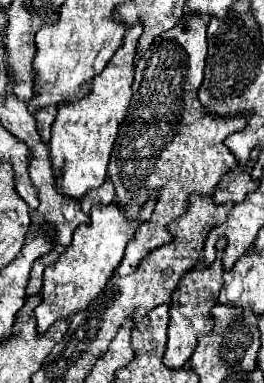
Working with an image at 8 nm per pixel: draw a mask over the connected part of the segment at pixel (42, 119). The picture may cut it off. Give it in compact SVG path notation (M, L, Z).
M50 105L48 109L42 109L38 115L36 115L36 125L38 125L38 133L40 133L40 137L42 137L42 141L48 145L48 141L50 141L50 127L52 127L52 123L54 123L54 119L56 119L56 105Z

